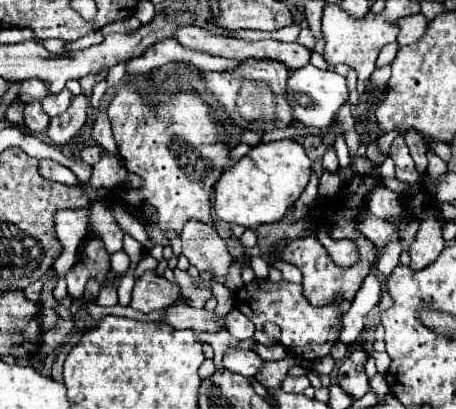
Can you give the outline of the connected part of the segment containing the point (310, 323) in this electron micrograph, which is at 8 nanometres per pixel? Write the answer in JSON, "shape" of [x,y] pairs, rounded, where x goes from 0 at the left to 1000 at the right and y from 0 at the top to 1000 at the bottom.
{"shape":[[[555,685],[550,694],[537,694],[529,709],[515,714],[515,753],[529,758],[559,792],[564,807],[555,826],[568,841],[581,841],[581,846],[603,841],[603,826],[586,826],[586,817],[577,812],[581,787],[599,787],[616,802],[616,826],[607,836],[616,836],[651,875],[669,875],[669,880],[695,880],[717,870],[726,846],[739,836],[743,802],[748,802],[748,773],[739,763],[739,748],[743,748],[743,733],[713,753],[682,748],[678,733],[664,724],[664,704],[629,685],[616,685],[616,689]]]}

